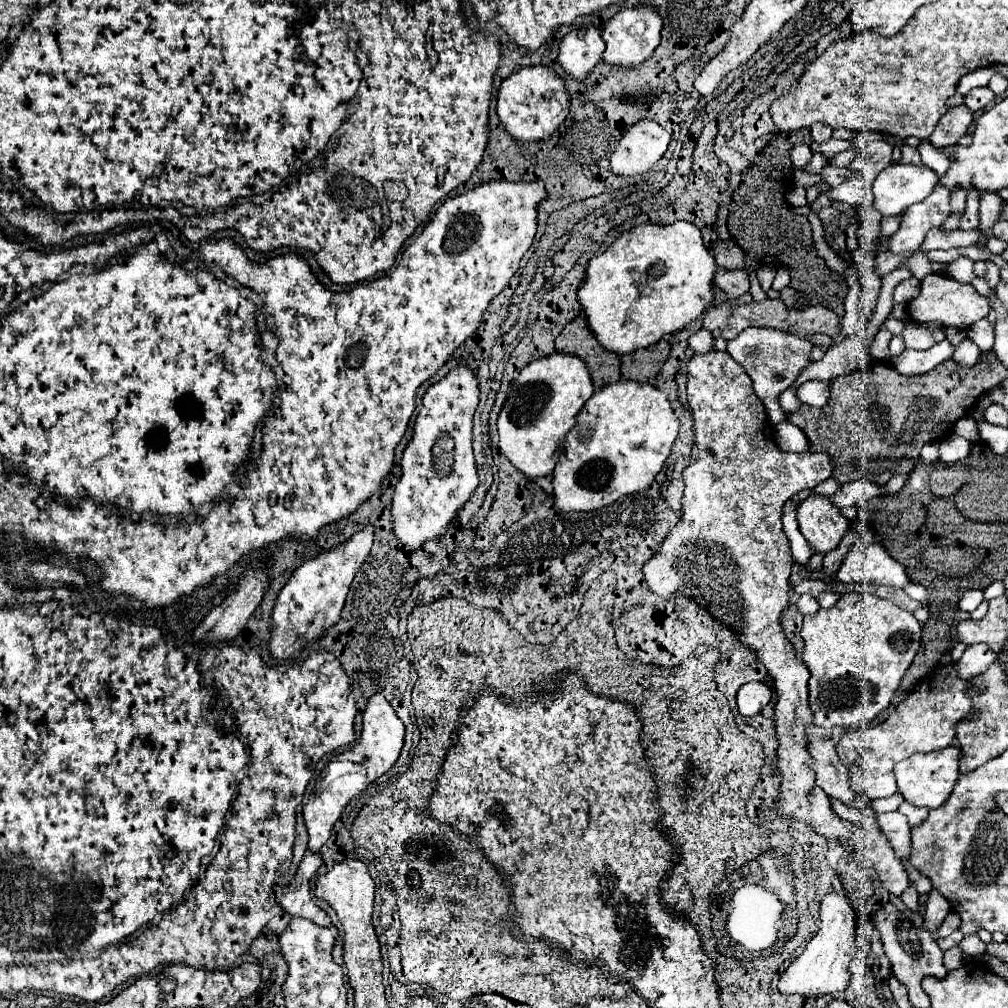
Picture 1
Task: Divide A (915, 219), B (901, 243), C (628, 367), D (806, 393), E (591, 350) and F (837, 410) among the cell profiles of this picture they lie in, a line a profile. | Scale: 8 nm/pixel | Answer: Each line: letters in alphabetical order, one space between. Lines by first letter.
A B
C
D
E
F

